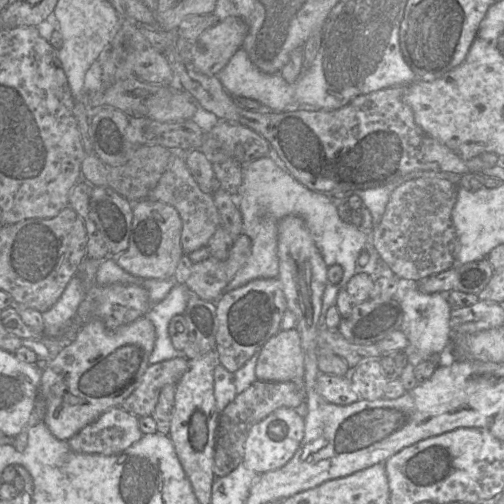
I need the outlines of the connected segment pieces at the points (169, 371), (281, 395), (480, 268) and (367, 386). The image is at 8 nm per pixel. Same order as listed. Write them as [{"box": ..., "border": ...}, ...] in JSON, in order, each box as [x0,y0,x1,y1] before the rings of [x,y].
[{"box":[120,356,188,417],"border":[[[184,356],[149,365],[138,387],[120,407],[137,417],[150,416],[163,387],[169,384],[176,385],[187,367],[188,360]]]},{"box":[214,381,305,477],"border":[[[255,381],[236,397],[219,414],[215,431],[214,475],[224,477],[231,473],[244,457],[244,444],[250,429],[270,413],[281,407],[296,408],[305,400],[304,385],[293,382]]]},{"box":[453,258,495,295],"border":[[[486,258],[453,267],[456,271],[454,290],[476,295],[486,287],[495,272]]]},{"box":[348,359,388,400],"border":[[[368,359],[353,368],[348,376],[353,390],[358,394],[359,399],[377,400],[384,397],[388,379],[383,374],[379,359]]]}]

